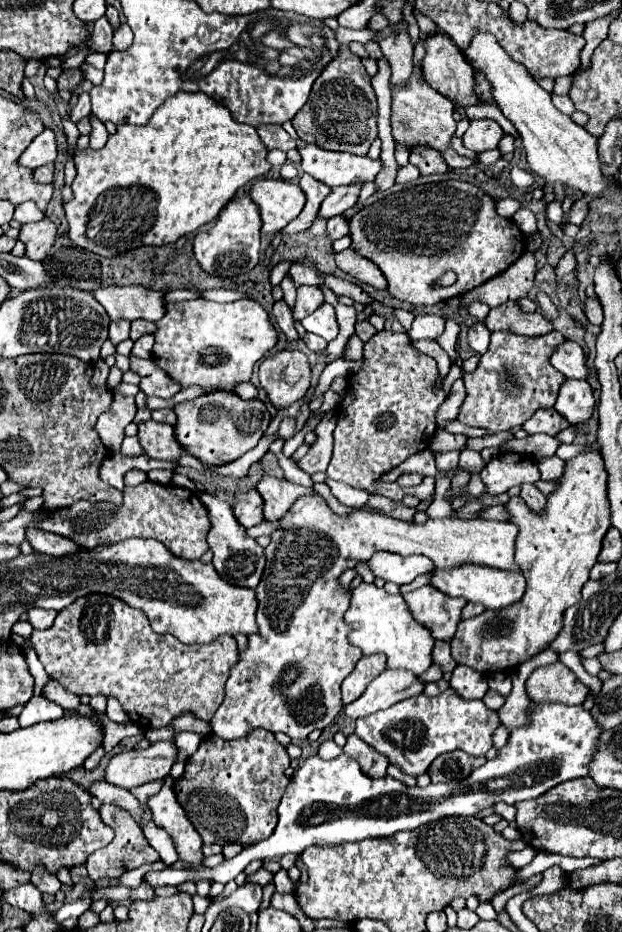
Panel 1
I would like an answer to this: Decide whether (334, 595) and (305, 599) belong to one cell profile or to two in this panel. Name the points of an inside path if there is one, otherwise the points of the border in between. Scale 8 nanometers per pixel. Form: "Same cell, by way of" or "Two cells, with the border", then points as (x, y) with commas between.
Same cell, by way of (320, 598)

